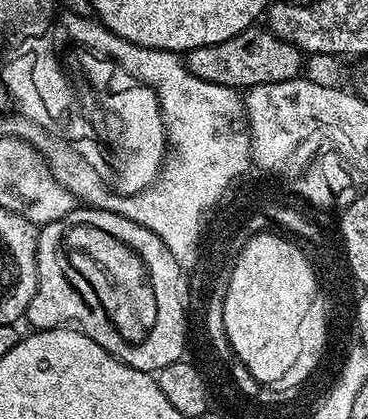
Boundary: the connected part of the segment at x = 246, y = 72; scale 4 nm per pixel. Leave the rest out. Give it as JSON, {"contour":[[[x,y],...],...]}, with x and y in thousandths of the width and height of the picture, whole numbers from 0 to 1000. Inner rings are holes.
{"contour":[[[685,62],[633,91],[611,91],[611,100],[522,115],[505,126],[503,150],[516,172],[535,177],[541,193],[606,200],[641,215],[679,215],[804,189],[823,169],[829,134],[807,110],[745,86],[723,64]]]}

